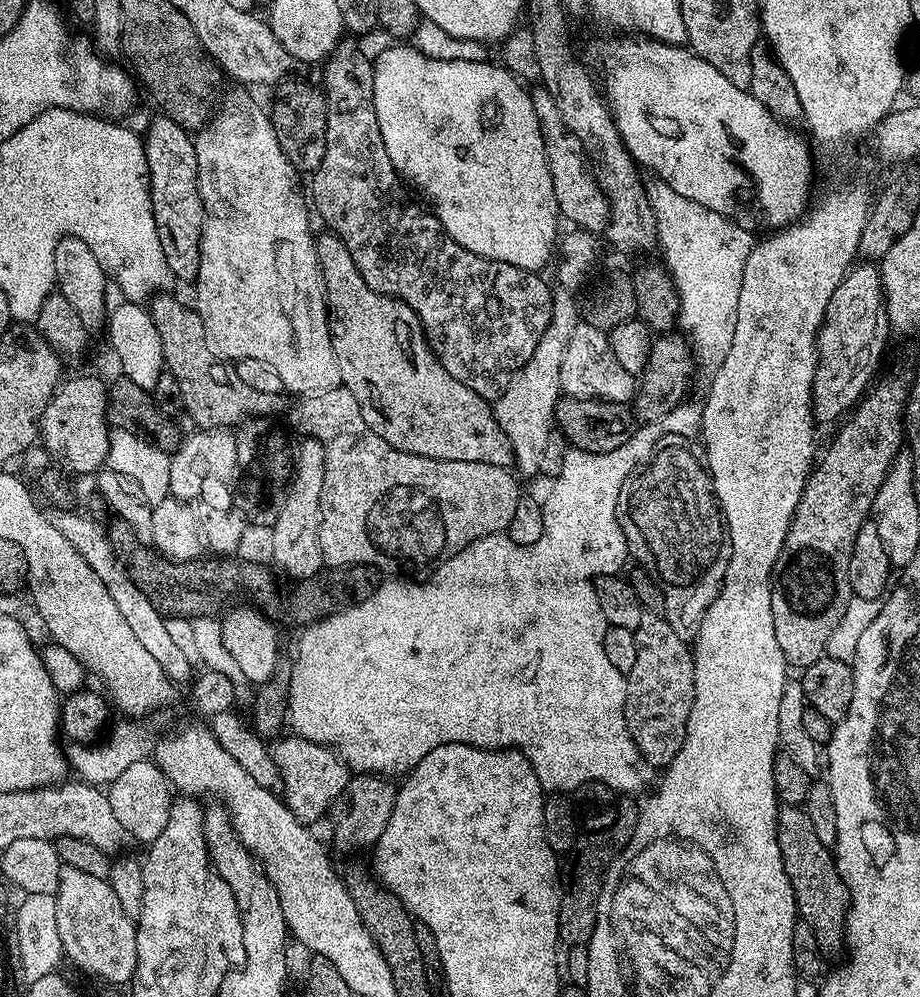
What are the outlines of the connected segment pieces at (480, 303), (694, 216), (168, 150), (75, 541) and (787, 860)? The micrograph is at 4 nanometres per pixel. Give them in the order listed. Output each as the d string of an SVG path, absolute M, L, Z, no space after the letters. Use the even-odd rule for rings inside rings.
M337 47L323 65L322 91L328 101L326 154L310 176L311 203L328 223L325 225L350 250L350 258L354 258L366 286L383 296L404 300L420 315L424 323L424 337L433 354L442 362L446 374L454 374L462 386L470 386L470 390L480 396L495 398L516 377L516 372L526 366L530 354L534 354L534 346L538 346L546 326L550 326L553 289L548 289L547 282L536 272L482 258L458 246L454 238L446 235L435 214L427 207L419 208L408 201L405 185L390 162L390 154L386 154L382 130L378 130L378 114L374 110L373 61L352 48L344 47Z
M656 178L651 182L646 191L656 219L658 252L664 255L663 267L668 269L680 295L678 324L681 329L684 327L683 335L694 345L695 359L712 370L730 354L734 342L738 290L754 236L727 216L706 210L706 206L690 202L690 198L682 198L664 180Z
M156 114L143 133L148 188L152 192L154 222L158 226L158 242L166 254L166 266L173 277L195 281L200 261L200 243L204 225L204 203L199 196L198 163L190 132L168 115Z
M74 510L55 511L52 521L56 529L74 546L76 552L86 558L87 564L98 574L99 580L109 590L110 598L114 599L115 606L121 611L122 616L126 618L126 622L129 623L130 630L134 631L134 634L137 635L138 642L157 659L158 664L162 666L169 680L176 684L186 681L189 683L194 676L194 672L192 674L192 664L187 654L170 632L167 626L169 624L167 619L154 607L146 594L143 594L142 590L139 590L134 585L133 580L124 568L124 564L114 554L105 527L75 512Z
M799 804L781 807L776 814L776 833L778 846L782 850L782 866L786 866L786 878L794 890L796 910L799 919L818 938L820 951L831 954L845 947L844 921L848 918L848 888L836 869L833 849L822 846L814 825L810 823L810 814Z

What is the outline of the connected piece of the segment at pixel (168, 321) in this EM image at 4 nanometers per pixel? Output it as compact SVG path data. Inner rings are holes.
M157 294L151 297L150 311L152 321L162 338L162 354L164 355L164 367L178 382L182 389L182 400L184 402L184 412L186 416L196 423L197 429L205 428L227 428L239 426L243 420L253 418L271 417L271 412L276 412L284 404L284 396L279 392L274 394L262 394L262 390L253 390L238 378L235 367L229 361L222 360L215 356L212 348L208 345L208 339L202 326L200 313L196 311L191 303L183 304L180 300L175 300L169 294Z

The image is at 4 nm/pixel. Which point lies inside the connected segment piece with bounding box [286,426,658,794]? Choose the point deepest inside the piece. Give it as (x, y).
(503, 647)

